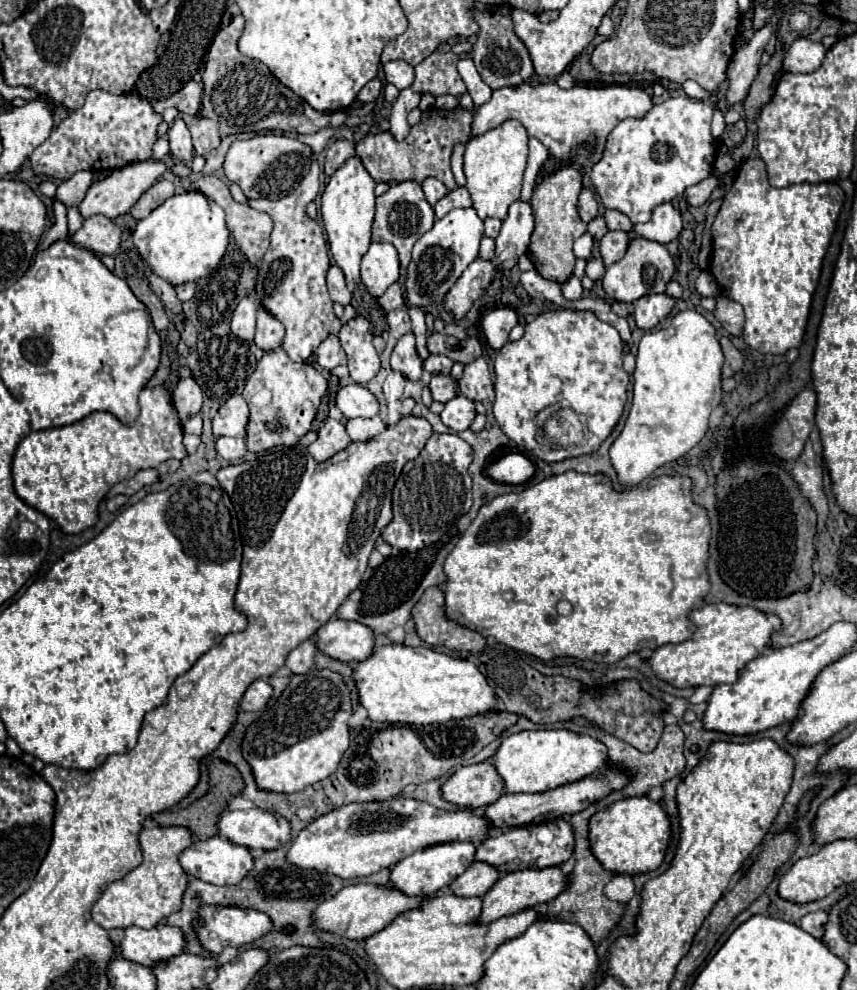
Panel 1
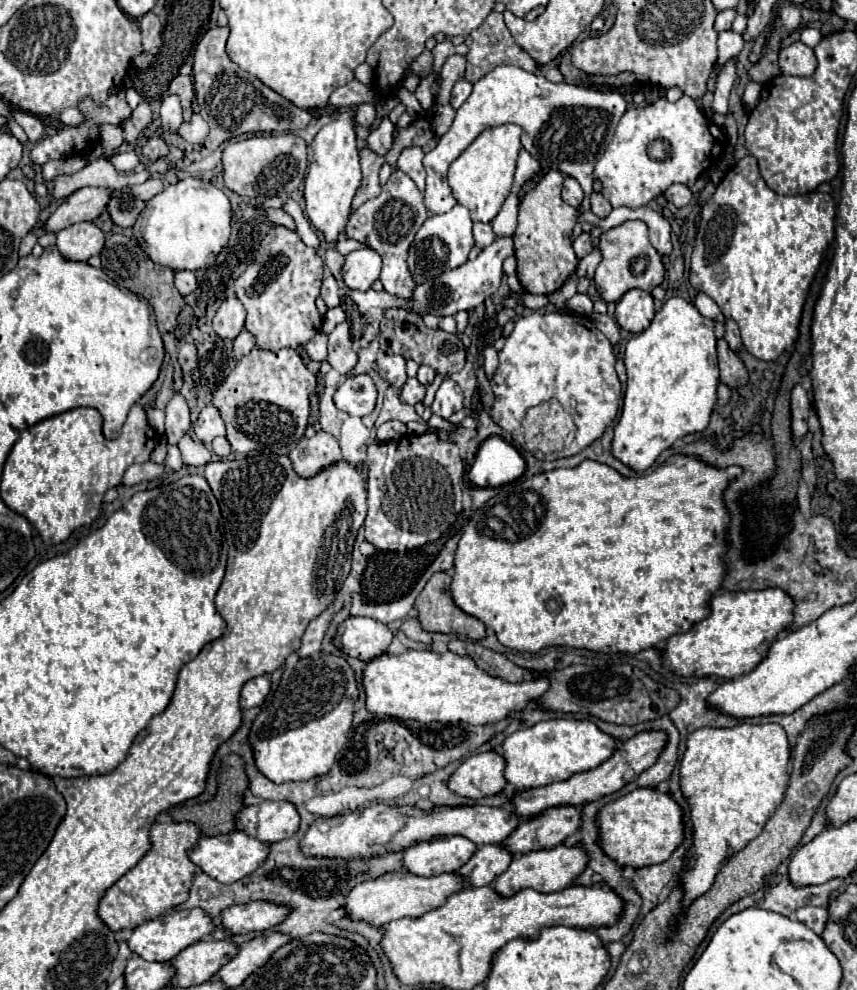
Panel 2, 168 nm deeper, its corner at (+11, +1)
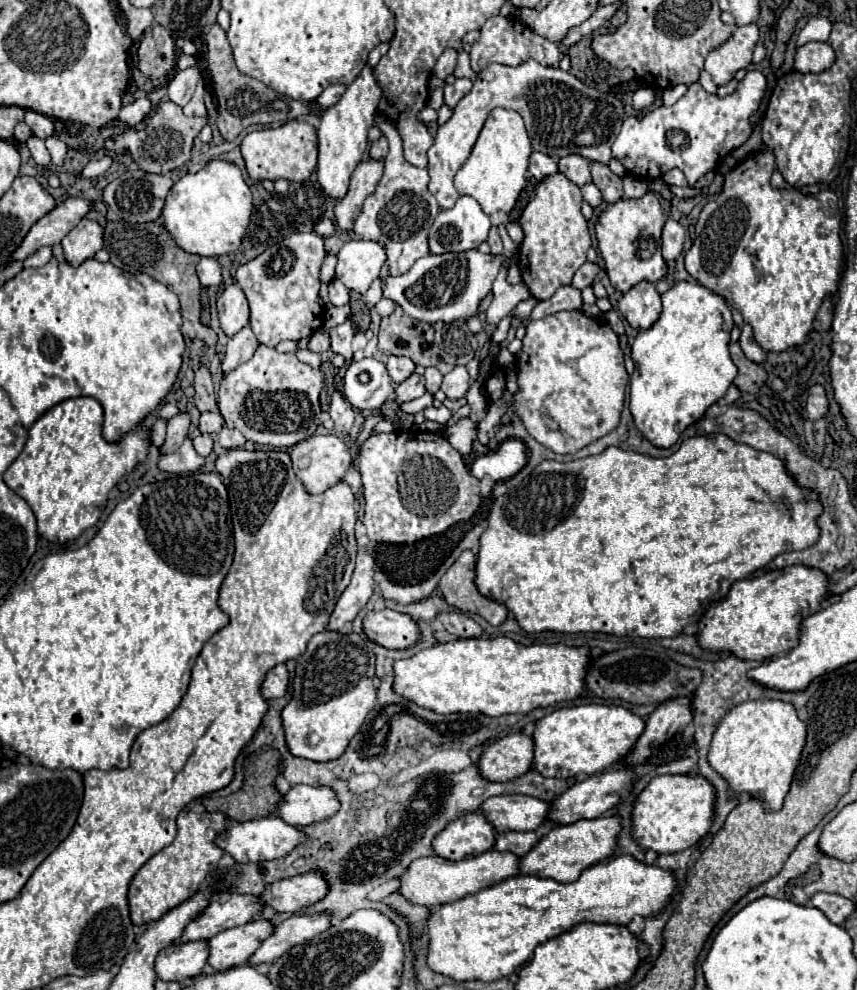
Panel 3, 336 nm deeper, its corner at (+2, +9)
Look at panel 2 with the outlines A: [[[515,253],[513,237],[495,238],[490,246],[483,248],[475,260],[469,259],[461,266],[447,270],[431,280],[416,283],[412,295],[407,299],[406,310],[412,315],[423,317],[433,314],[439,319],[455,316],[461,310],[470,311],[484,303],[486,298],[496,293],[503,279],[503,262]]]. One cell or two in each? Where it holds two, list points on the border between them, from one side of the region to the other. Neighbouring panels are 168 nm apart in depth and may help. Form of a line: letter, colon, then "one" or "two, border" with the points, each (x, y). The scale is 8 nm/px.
A: one

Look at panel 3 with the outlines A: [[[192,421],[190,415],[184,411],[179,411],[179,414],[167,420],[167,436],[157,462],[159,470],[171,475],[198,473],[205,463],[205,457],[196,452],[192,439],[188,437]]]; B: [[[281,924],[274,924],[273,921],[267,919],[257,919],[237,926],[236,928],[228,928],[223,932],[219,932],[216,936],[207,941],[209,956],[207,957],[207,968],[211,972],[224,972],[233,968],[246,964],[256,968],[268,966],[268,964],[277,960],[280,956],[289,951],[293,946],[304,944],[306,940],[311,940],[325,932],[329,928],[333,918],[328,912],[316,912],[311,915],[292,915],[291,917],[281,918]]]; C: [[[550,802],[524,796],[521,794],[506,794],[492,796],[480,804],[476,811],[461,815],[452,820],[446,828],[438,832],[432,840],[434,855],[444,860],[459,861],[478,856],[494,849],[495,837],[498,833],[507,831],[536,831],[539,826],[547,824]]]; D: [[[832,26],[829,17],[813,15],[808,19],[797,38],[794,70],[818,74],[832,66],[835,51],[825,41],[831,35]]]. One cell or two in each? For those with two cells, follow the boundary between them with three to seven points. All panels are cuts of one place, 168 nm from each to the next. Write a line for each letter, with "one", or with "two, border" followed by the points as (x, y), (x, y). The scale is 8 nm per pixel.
A: two, border (188, 437), (174, 451), (160, 453)
B: two, border (275, 924), (272, 932), (256, 948), (246, 960), (246, 963)
C: two, border (475, 811), (479, 811), (483, 815), (496, 834)
D: two, border (824, 40), (808, 41), (797, 47)

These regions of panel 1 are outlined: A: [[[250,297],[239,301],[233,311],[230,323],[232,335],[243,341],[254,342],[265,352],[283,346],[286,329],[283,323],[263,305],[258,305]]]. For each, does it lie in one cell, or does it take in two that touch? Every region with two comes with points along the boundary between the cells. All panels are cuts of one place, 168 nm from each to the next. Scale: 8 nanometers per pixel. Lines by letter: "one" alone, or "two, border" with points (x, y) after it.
A: two, border (258, 308), (255, 315), (254, 341)

